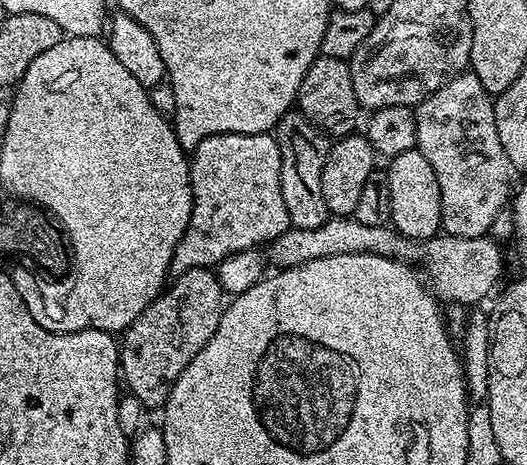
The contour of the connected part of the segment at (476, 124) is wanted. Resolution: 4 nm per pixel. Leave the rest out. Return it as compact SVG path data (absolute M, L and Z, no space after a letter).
M462 73L454 75L438 91L432 91L422 103L416 104L417 145L415 149L423 153L423 157L427 157L427 161L431 164L431 169L435 169L435 181L439 181L441 194L441 231L446 235L488 236L491 221L495 221L497 214L506 210L510 202L511 168L507 153L503 153L503 145L499 142L499 129L495 129L494 102L494 96L489 95L487 89L483 89L479 77L471 73Z

